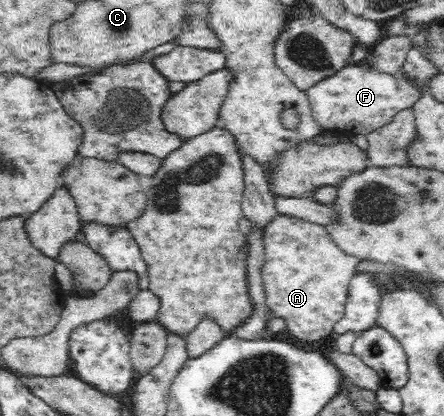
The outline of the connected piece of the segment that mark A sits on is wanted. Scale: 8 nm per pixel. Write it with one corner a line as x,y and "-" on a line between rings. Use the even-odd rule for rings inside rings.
278,216
266,229
263,246
266,259
262,267
262,279
266,286
266,303
276,319
286,319
287,330
301,340
312,342
329,335
332,324
340,317
344,307
347,285
358,261
342,253
323,226
304,223
299,219

